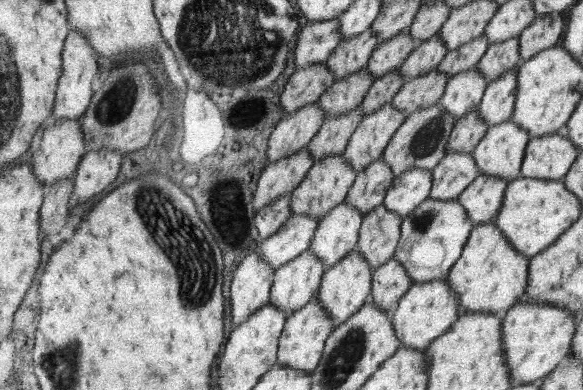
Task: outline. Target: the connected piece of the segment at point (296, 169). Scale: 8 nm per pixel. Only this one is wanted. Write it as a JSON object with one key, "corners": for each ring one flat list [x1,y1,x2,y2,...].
{"corners":[[309,146,290,157,268,164,260,176,254,196,254,209,258,212,293,192,315,164]]}

